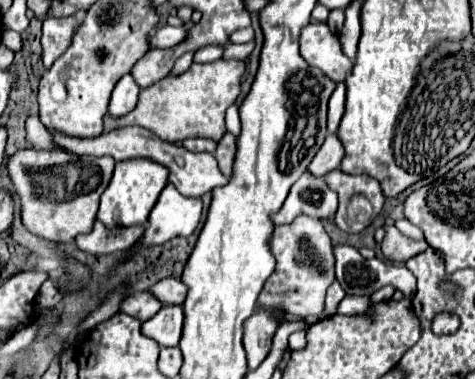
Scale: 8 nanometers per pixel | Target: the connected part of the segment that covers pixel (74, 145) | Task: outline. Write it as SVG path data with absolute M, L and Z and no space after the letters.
M140 126L116 128L116 130L104 132L104 134L94 136L94 138L74 138L74 136L66 136L62 132L56 132L56 130L50 130L50 134L52 134L54 146L58 146L70 154L76 154L76 156L86 156L86 154L88 156L106 156L108 154L116 162L128 160L128 158L150 158L150 160L154 160L154 162L158 162L170 170L170 182L184 196L200 198L206 192L212 192L214 188L228 184L228 178L218 170L216 158L212 154L208 154L208 152L196 154L196 152L190 152L182 146L164 142L154 132L148 132L146 128L140 128Z

